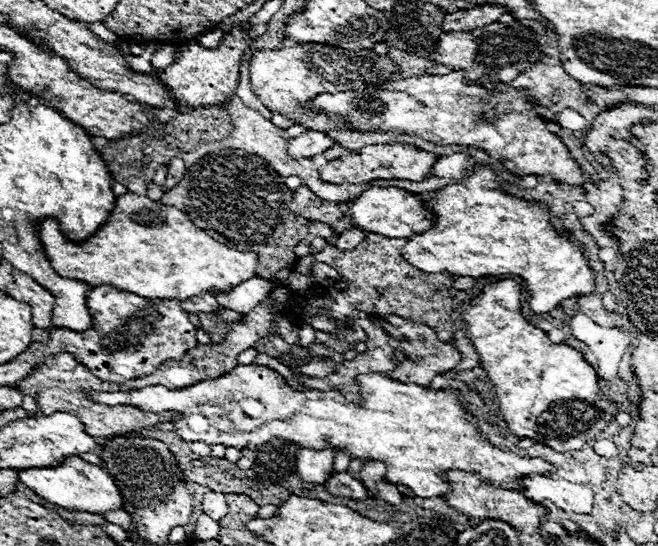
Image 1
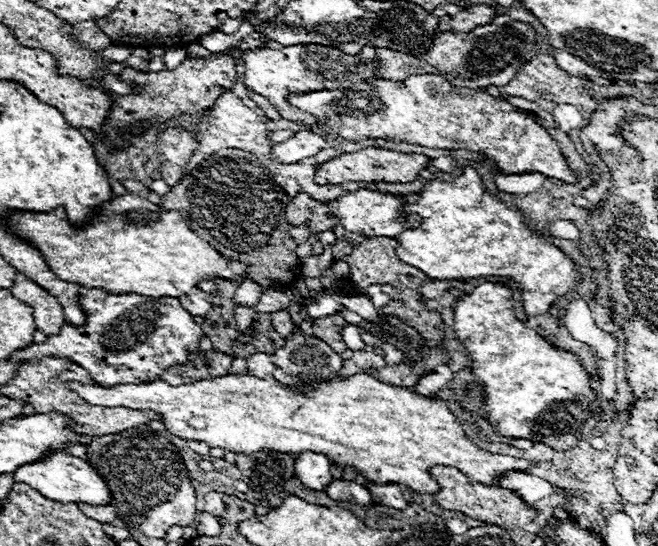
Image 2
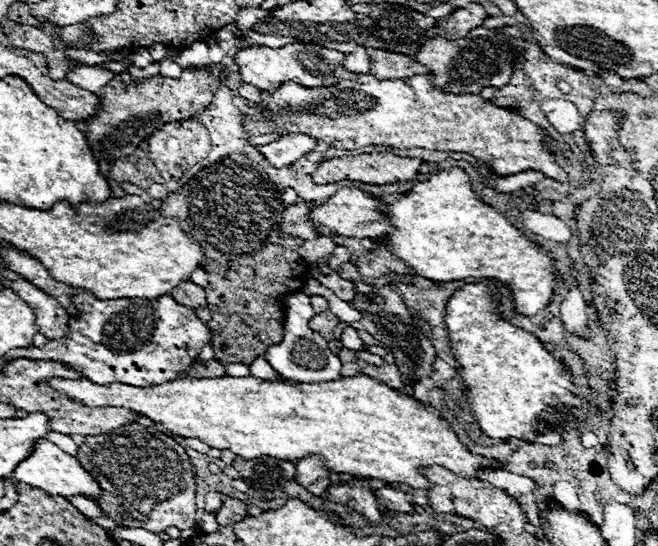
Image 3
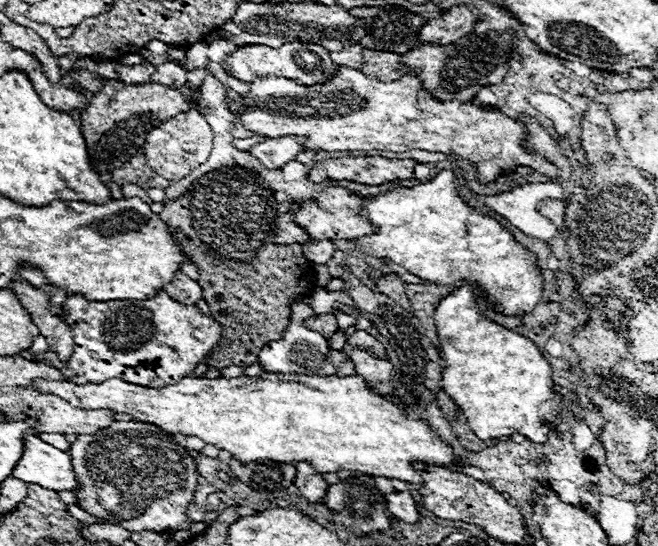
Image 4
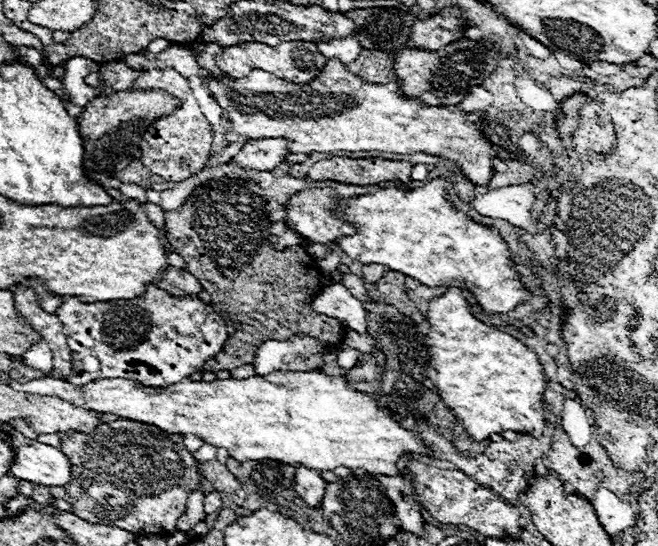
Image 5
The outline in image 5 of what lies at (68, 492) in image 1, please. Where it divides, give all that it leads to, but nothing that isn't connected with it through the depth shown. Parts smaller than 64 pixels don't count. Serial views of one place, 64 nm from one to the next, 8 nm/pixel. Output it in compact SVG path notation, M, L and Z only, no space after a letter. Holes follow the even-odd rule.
M20 432L12 434L16 458L10 474L40 486L66 486L70 484L70 460L58 448L26 438Z

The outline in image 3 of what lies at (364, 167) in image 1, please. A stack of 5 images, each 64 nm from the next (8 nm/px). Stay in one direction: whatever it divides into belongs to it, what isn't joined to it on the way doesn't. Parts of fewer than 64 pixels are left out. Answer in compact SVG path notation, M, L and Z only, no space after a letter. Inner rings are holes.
M370 152L370 154L356 154L356 156L340 156L320 162L320 166L312 172L312 180L316 184L332 184L342 180L356 180L364 184L396 184L396 182L408 182L416 180L418 168L424 164L422 158L402 158L394 154L382 154L382 152Z

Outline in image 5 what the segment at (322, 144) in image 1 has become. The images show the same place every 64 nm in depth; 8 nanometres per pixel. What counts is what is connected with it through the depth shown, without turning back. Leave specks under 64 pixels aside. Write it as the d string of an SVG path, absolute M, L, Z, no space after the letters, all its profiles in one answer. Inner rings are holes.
M270 138L270 140L246 140L244 148L234 156L236 164L252 166L256 170L272 170L280 162L286 160L290 150L286 150L286 142L280 138Z

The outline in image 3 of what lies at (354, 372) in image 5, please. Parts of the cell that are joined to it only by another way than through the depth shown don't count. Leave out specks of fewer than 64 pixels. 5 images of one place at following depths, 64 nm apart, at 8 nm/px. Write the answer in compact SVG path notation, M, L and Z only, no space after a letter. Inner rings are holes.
M364 364L362 372L370 378L376 378L376 380L392 386L392 388L402 388L404 386L404 380L398 378L398 366L394 366L394 364L384 364L384 366Z

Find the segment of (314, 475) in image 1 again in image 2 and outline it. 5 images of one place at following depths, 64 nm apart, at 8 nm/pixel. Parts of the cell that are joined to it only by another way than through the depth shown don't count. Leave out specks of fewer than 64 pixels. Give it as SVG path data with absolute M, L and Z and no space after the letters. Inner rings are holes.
M314 452L298 454L296 478L312 490L324 490L332 482L330 458L326 458L326 454L314 454Z

